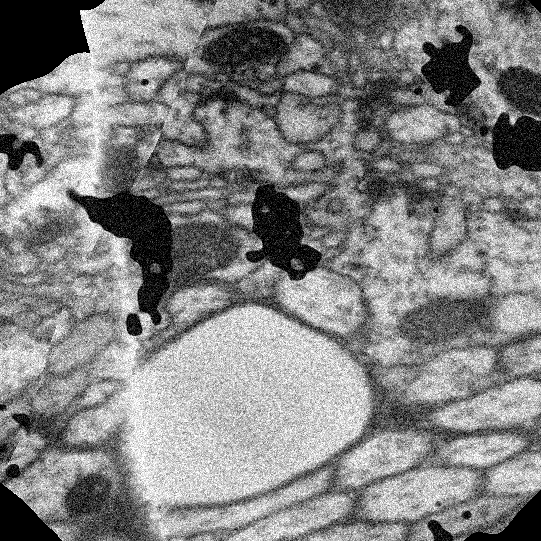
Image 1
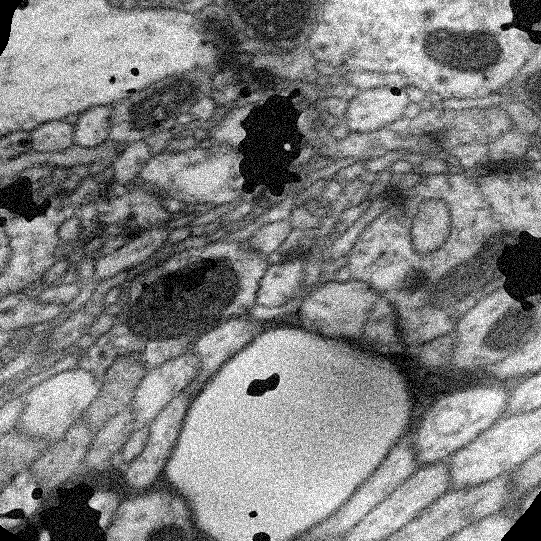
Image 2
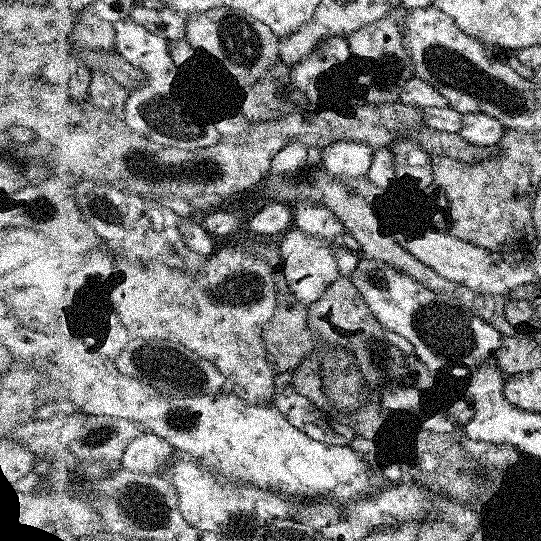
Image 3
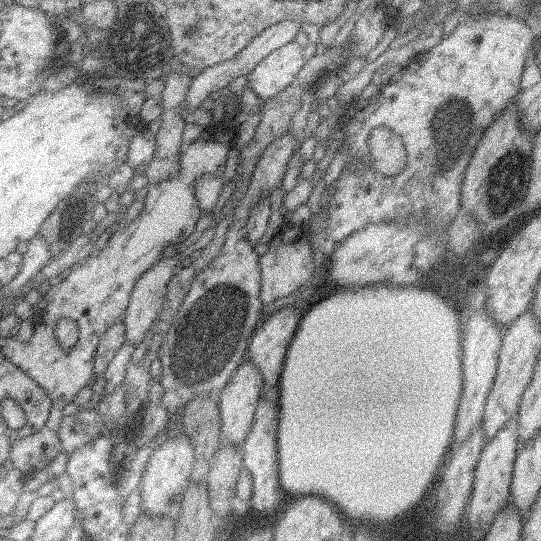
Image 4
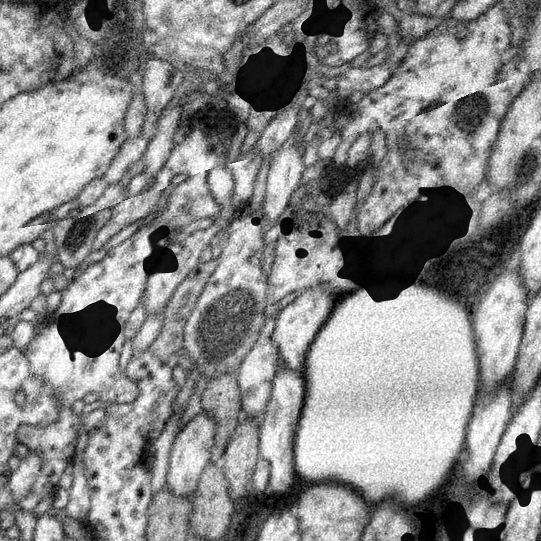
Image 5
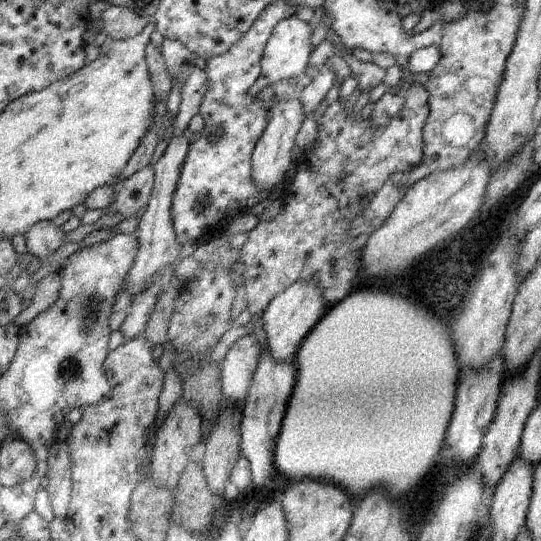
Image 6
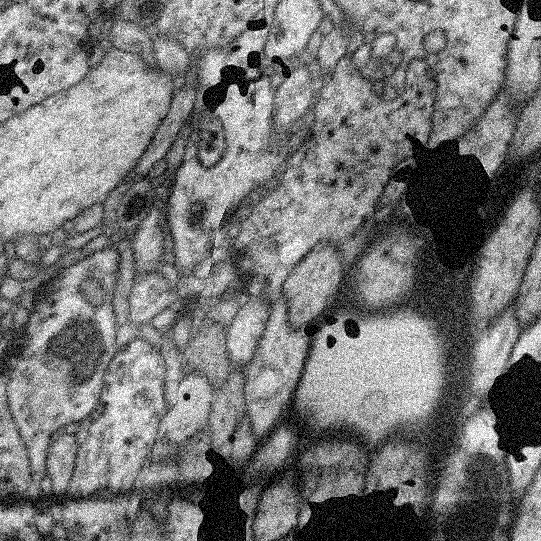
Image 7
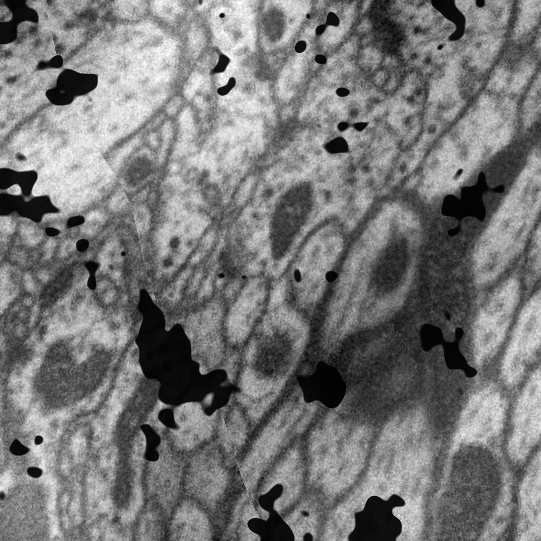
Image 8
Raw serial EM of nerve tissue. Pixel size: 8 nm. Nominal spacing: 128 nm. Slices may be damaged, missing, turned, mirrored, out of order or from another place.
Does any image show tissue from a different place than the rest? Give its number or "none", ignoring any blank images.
3

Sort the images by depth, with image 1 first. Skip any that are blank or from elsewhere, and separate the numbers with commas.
1, 2, 4, 5, 6, 7, 8

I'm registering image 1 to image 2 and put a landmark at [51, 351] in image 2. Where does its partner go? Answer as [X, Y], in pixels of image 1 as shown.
[30, 307]

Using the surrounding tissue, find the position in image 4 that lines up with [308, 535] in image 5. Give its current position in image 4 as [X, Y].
[289, 540]

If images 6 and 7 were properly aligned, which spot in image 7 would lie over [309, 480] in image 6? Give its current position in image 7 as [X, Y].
[312, 465]

